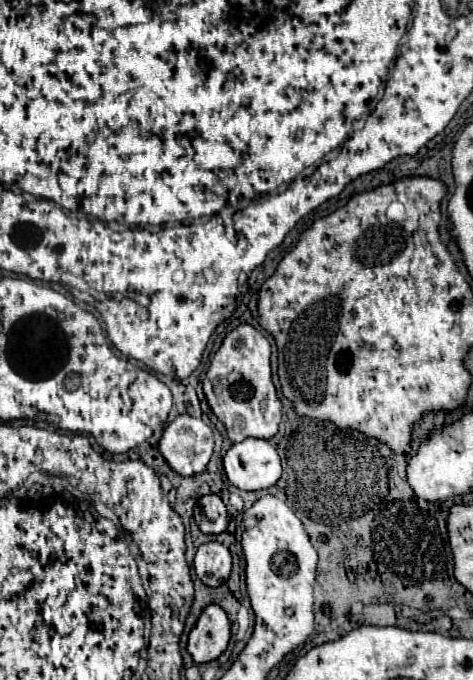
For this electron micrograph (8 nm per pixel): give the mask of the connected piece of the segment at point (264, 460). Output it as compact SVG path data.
M245 438L223 458L225 476L239 490L265 490L281 478L279 454L267 440Z

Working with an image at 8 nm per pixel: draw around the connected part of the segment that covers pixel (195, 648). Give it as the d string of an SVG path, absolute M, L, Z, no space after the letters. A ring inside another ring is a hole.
M209 604L197 618L193 630L189 632L187 650L197 664L211 662L225 652L229 636L231 624L225 610L217 604Z

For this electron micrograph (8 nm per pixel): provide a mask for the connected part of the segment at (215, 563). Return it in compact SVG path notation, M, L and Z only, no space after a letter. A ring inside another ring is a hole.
M219 542L201 544L195 552L195 574L205 586L221 586L231 574L231 554Z

